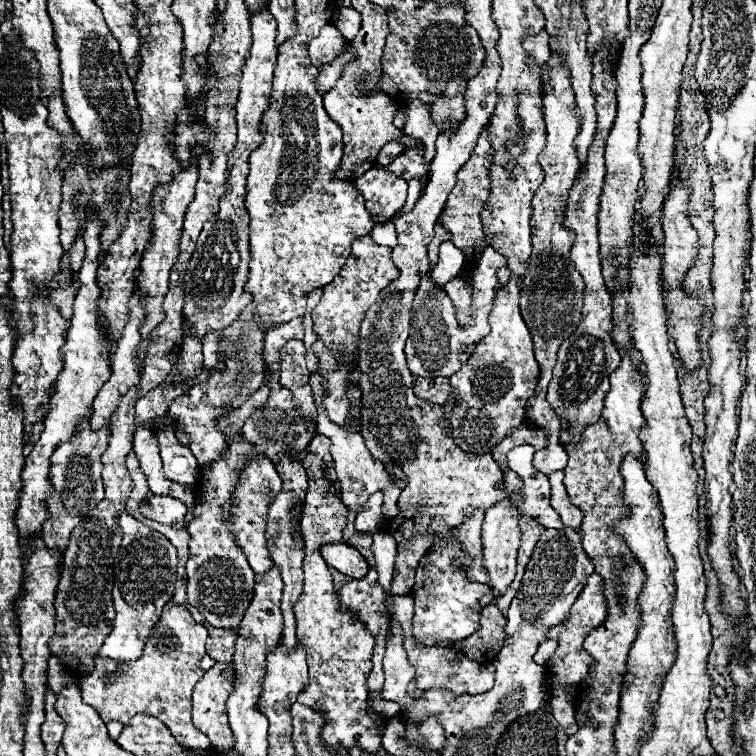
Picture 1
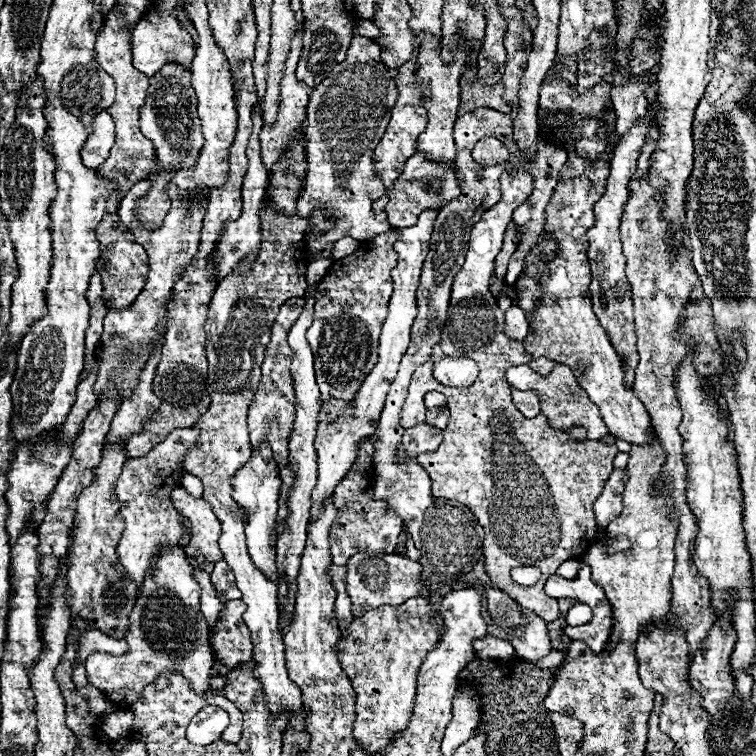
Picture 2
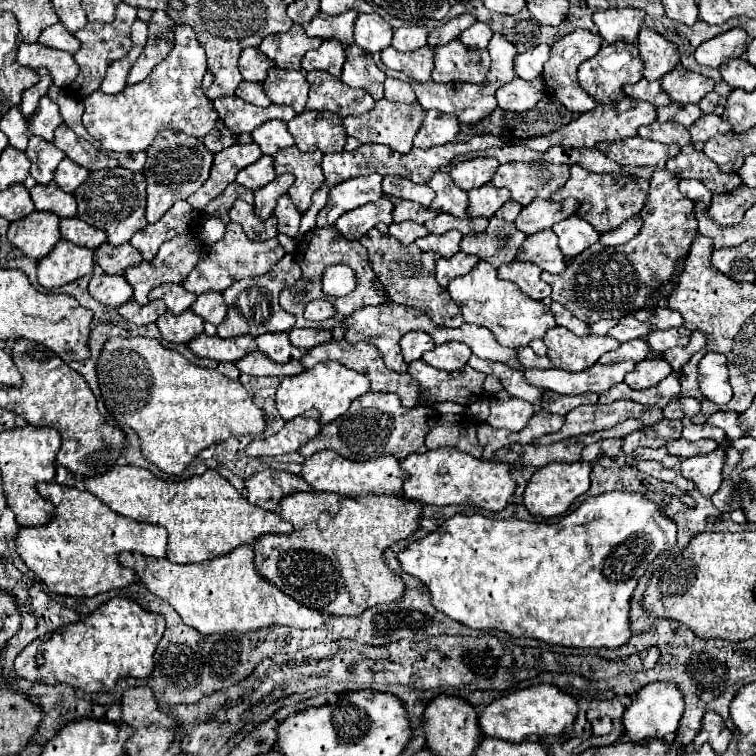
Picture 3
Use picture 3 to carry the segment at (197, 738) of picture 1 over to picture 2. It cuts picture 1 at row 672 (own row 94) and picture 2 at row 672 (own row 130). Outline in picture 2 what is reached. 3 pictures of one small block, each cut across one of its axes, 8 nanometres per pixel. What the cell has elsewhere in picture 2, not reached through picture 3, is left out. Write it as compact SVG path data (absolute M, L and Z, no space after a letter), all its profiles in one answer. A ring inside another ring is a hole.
M166 546L166 550L154 558L150 568L154 572L144 578L140 596L130 614L126 634L130 652L124 656L96 652L86 660L90 682L100 688L118 708L130 708L142 688L154 682L164 670L182 672L198 694L208 690L213 653L209 626L200 612L200 586L194 580L194 568L190 566L182 546Z

